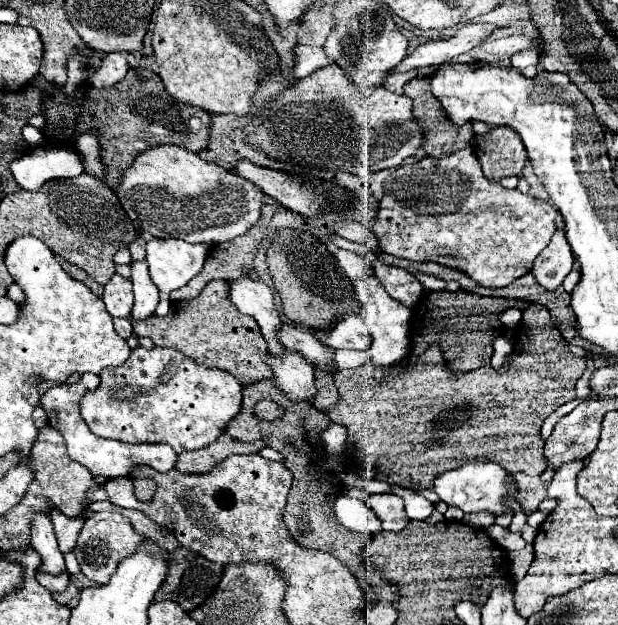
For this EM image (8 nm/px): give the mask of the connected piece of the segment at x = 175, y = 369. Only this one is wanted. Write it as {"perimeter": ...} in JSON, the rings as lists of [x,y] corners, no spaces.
{"perimeter":[[[136,347],[130,357],[114,367],[102,369],[98,389],[86,393],[80,401],[80,413],[88,429],[104,439],[118,439],[126,443],[168,443],[176,453],[200,449],[216,441],[226,425],[238,415],[242,405],[242,385],[236,377],[222,369],[210,369],[202,363],[192,361],[180,351],[170,347]]]}

